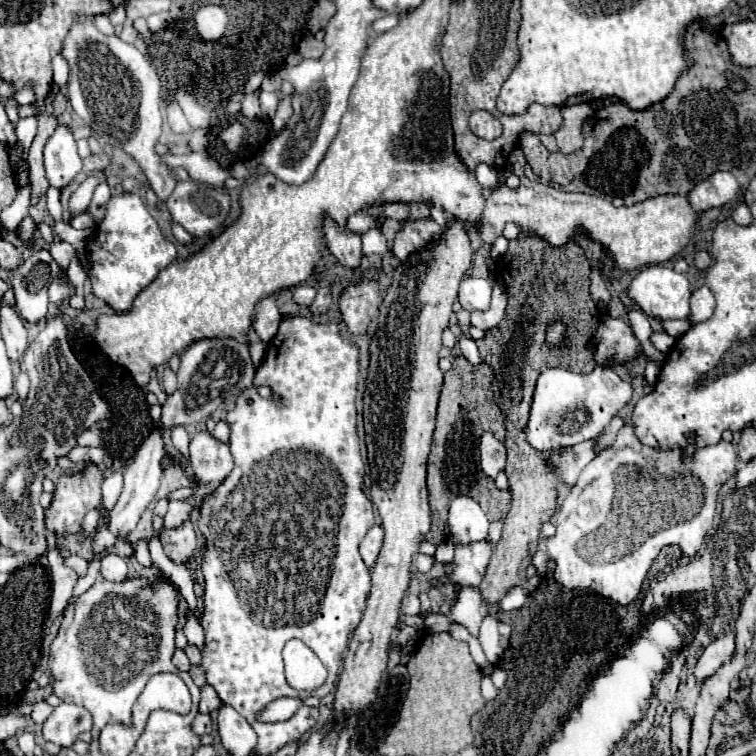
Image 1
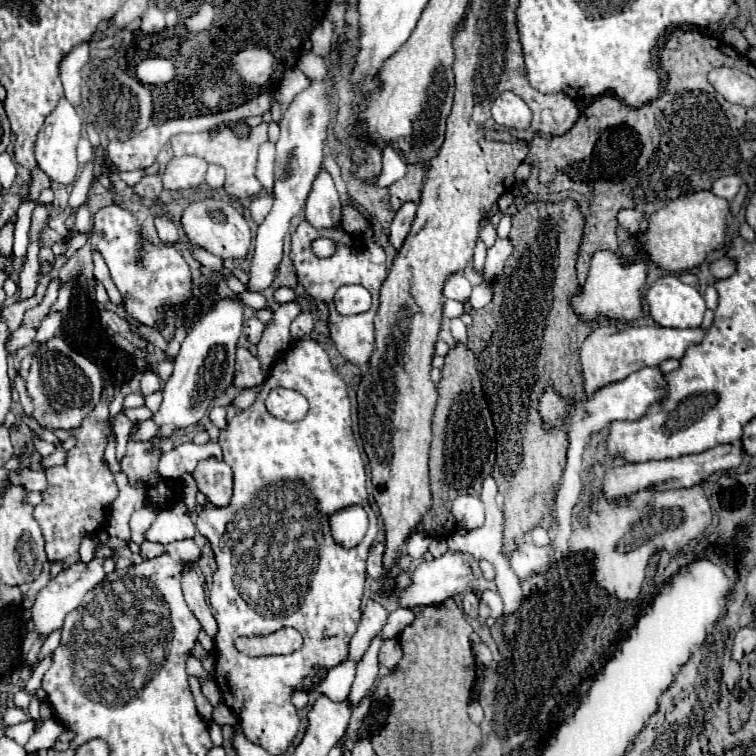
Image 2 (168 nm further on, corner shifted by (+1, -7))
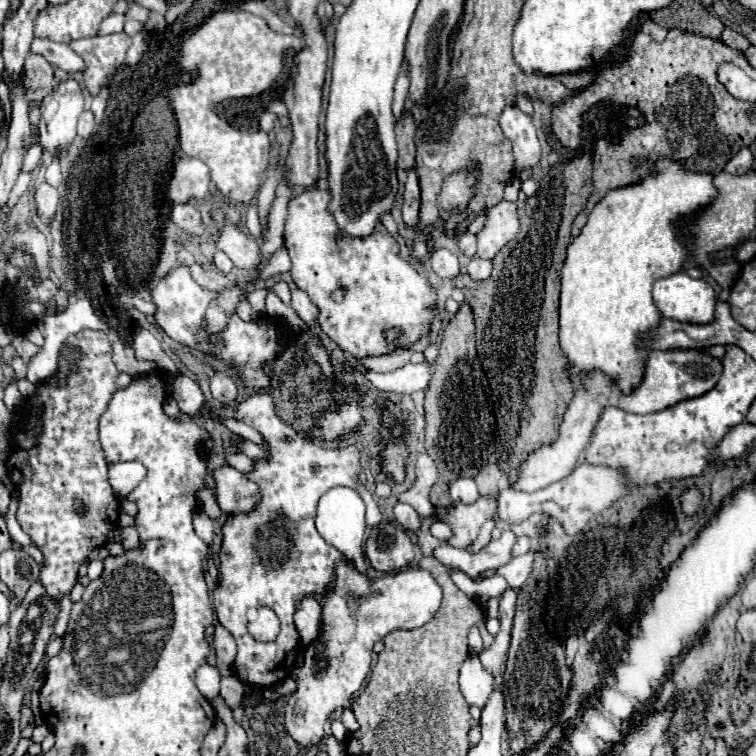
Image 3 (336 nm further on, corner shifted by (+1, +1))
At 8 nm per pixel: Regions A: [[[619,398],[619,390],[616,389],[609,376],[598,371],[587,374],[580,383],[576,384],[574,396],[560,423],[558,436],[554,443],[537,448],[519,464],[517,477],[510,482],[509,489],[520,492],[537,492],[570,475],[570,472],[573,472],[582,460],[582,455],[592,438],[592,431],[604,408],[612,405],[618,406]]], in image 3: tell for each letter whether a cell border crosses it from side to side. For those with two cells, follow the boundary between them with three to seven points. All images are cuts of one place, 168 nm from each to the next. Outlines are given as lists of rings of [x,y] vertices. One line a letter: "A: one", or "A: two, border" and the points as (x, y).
A: one

